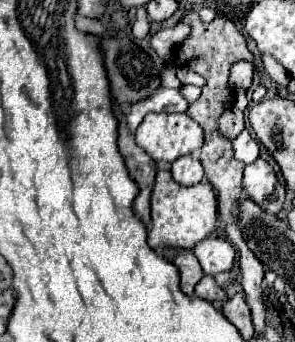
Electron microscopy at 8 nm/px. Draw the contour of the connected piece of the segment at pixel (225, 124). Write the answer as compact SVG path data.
M227 110L227 114L221 114L221 134L225 134L229 140L233 140L243 128L245 128L245 120L243 120L243 112L241 110Z

